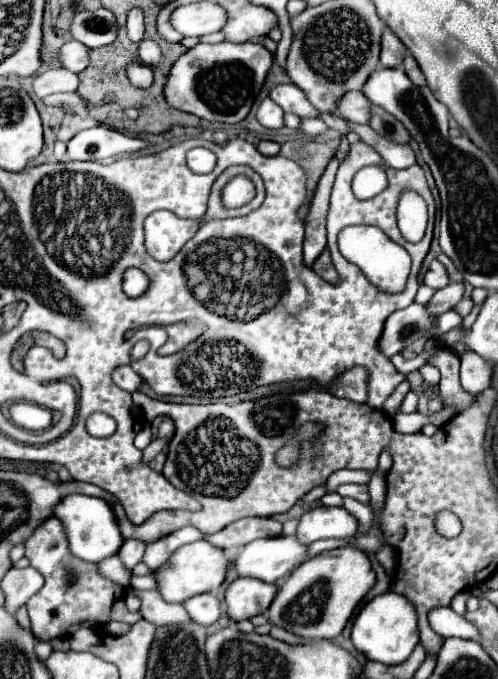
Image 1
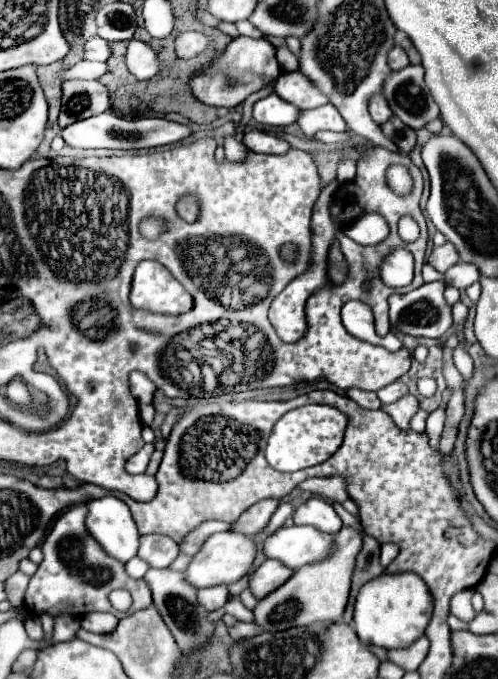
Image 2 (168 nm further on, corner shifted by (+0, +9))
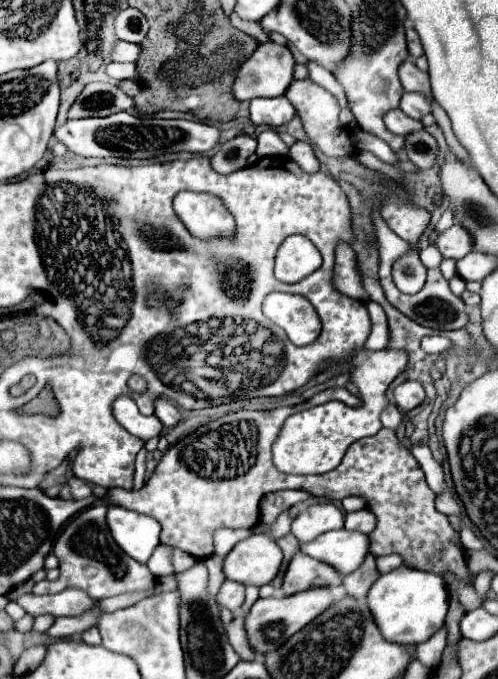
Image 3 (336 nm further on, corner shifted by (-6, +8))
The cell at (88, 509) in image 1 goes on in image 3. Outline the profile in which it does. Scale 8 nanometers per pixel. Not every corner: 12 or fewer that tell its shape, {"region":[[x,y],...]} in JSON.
{"region":[[110,506],[116,544],[146,564],[160,544],[160,524]]}

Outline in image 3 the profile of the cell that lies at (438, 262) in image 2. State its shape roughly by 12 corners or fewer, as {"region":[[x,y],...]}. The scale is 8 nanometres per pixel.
{"region":[[456,222],[438,236],[444,258],[460,260],[474,250],[472,234]]}

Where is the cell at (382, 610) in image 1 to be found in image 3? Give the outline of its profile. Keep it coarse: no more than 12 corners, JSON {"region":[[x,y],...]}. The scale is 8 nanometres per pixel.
{"region":[[438,574],[378,576],[368,606],[384,638],[426,642],[448,614]]}

